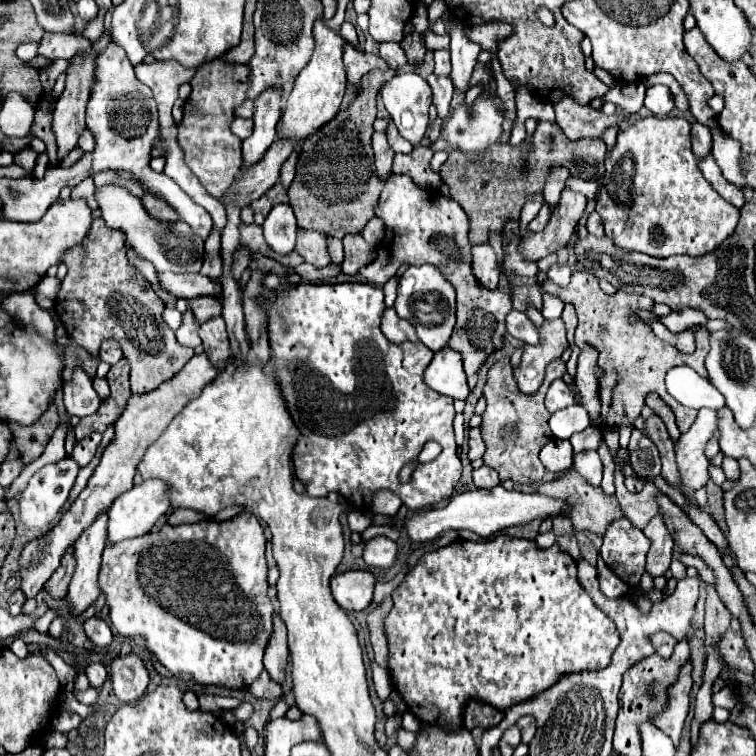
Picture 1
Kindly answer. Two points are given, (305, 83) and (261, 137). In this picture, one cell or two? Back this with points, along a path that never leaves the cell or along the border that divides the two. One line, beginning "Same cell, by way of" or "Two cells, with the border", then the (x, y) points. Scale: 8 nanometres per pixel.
Two cells, with the border (277, 137), (277, 125), (281, 118), (281, 111), (283, 111), (285, 96)

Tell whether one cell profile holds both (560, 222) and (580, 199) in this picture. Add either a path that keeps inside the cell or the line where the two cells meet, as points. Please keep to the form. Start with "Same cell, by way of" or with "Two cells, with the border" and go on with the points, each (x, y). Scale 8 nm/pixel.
Same cell, by way of (571, 212)

